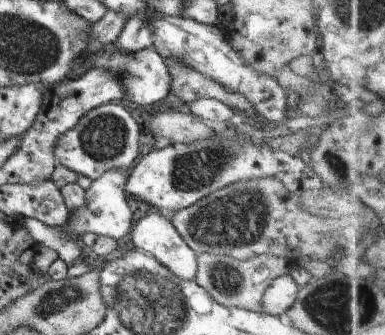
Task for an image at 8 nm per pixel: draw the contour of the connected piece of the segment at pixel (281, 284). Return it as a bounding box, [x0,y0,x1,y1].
[261,274,299,317]

